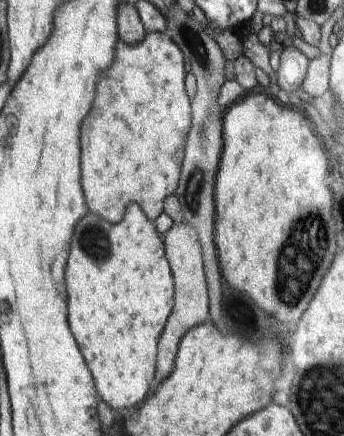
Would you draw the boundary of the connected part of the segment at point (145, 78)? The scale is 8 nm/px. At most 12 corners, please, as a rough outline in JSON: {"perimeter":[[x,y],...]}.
{"perimeter":[[117,40],[81,124],[83,194],[155,224],[192,127],[184,54]]}

